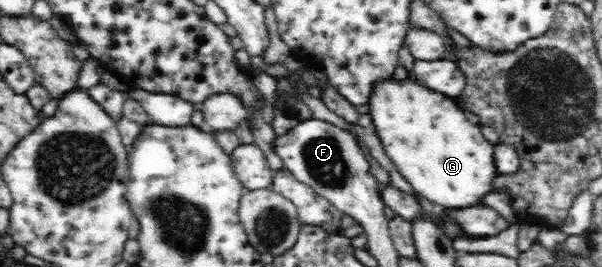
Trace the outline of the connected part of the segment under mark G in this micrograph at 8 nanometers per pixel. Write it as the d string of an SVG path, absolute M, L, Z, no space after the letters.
M392 73L386 78L376 78L370 84L366 106L374 133L380 139L386 156L418 194L426 196L437 206L457 207L479 203L477 198L489 191L487 188L491 178L497 172L492 158L492 145L482 135L480 126L468 121L464 107L457 99L424 86L412 75L396 78Z

